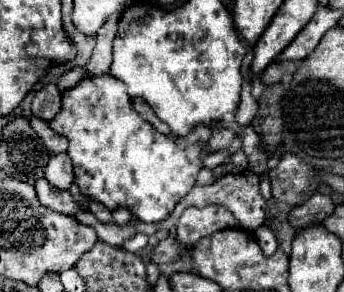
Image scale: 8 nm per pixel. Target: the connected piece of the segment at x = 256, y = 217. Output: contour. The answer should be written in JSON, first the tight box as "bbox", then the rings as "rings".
{"bbox":[169,172,265,230],"rings":[[[253,172],[223,174],[219,180],[215,180],[209,186],[193,186],[193,190],[175,206],[175,210],[171,212],[169,220],[177,220],[187,206],[209,206],[209,204],[221,204],[221,206],[225,206],[229,212],[233,212],[233,216],[239,220],[239,224],[245,226],[247,230],[255,230],[257,226],[263,224],[265,200],[263,200],[263,196],[259,192],[259,178]]]}

